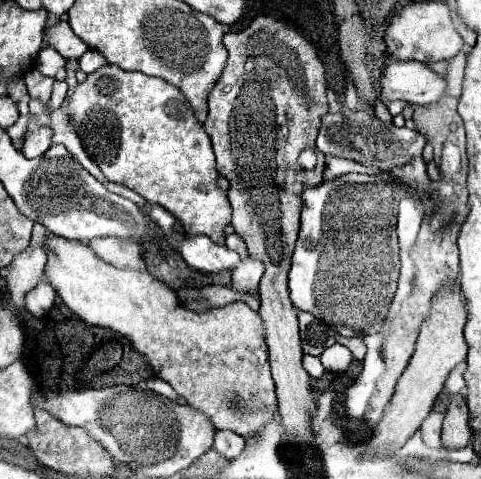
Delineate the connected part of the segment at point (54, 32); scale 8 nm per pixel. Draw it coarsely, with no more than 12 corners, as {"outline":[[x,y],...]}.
{"outline":[[63,20],[45,28],[45,46],[79,60],[85,42]]}

